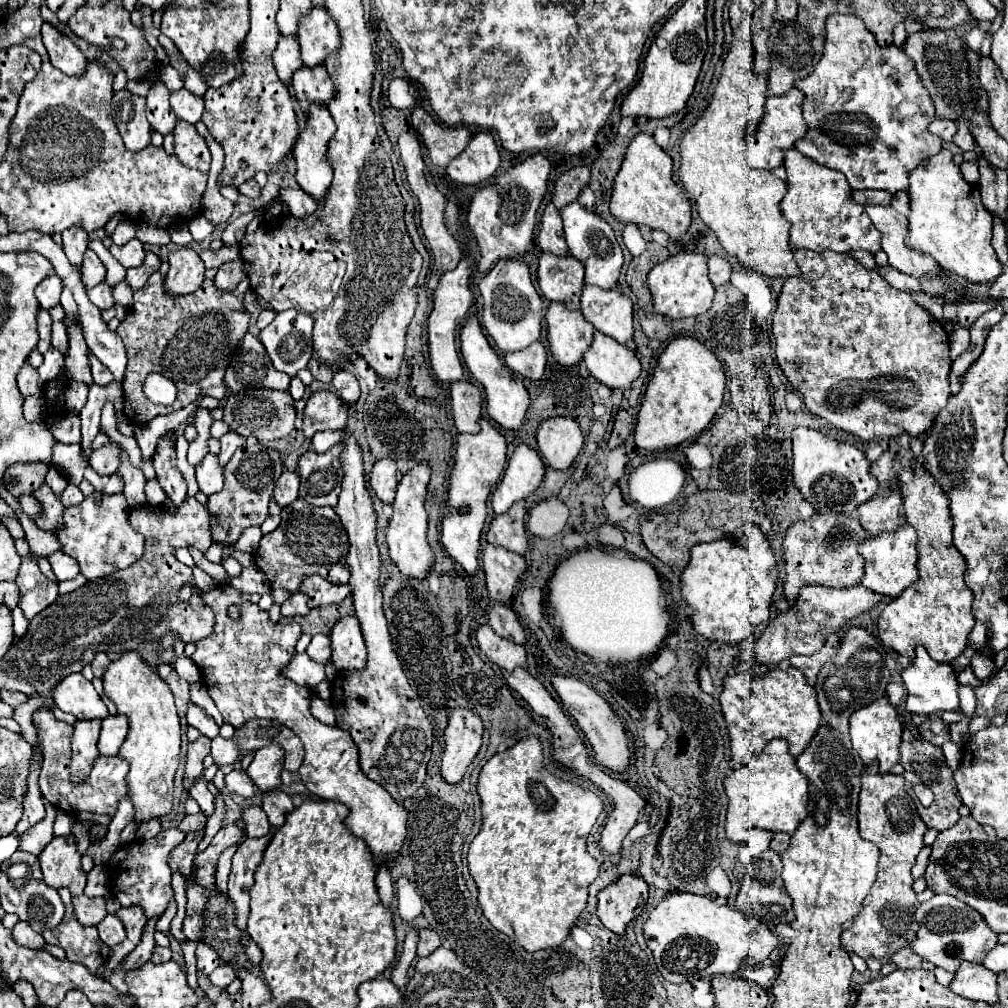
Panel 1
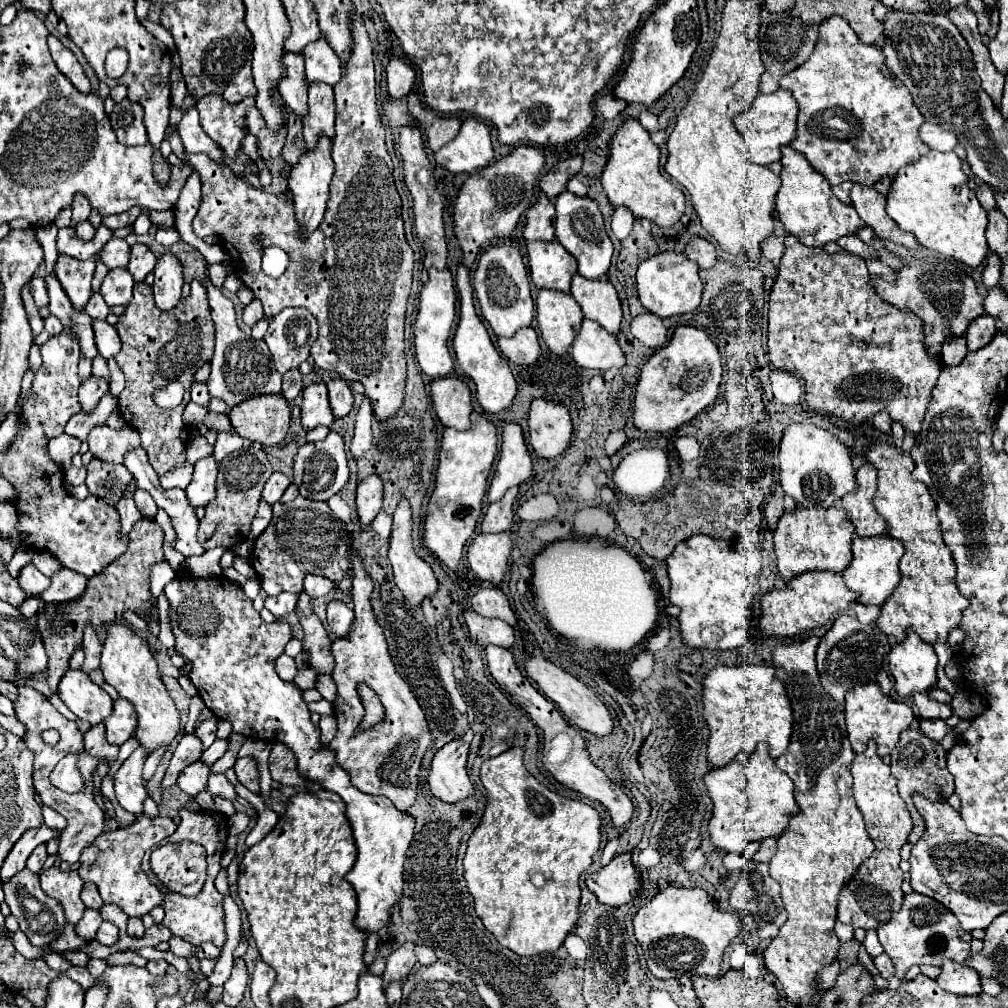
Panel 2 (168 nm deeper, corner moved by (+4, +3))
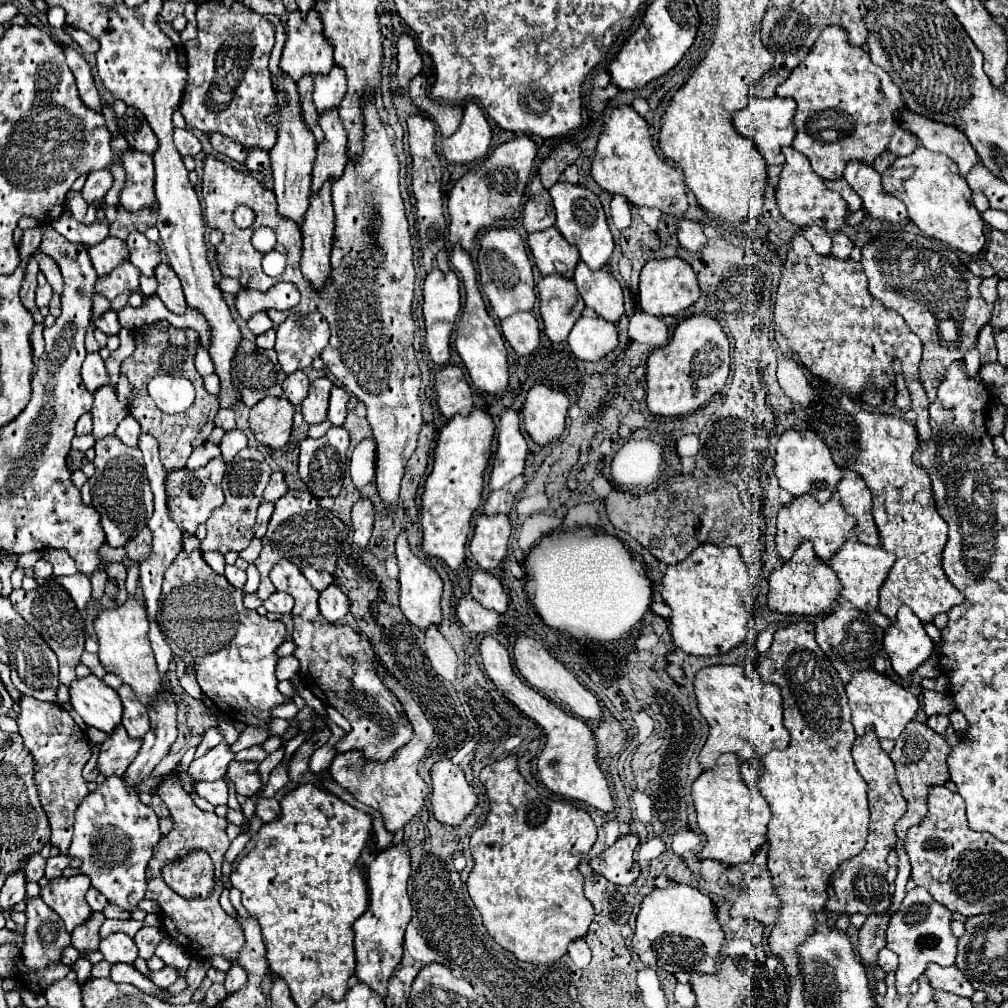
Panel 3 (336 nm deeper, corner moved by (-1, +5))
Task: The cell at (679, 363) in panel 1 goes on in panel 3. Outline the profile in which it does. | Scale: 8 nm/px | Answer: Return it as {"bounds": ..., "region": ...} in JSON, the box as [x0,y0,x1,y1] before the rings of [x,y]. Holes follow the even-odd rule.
{"bounds":[647,314,729,416],"region":[[[699,314],[683,320],[675,330],[673,338],[653,350],[647,358],[647,408],[659,416],[683,416],[695,412],[715,396],[729,376],[729,340],[721,324]]]}

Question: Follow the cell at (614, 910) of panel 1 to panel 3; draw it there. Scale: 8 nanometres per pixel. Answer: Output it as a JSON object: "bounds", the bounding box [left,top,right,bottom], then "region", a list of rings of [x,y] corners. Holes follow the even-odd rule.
{"bounds":[591,834,639,884],"region":[[[625,834],[615,840],[613,846],[603,850],[591,860],[591,868],[605,876],[609,882],[631,884],[639,876],[639,864],[633,860],[633,850],[637,848],[637,834]]]}

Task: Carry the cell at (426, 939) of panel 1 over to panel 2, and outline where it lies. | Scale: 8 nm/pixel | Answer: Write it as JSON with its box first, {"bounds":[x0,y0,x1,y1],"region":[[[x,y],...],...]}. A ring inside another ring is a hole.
{"bounds":[384,942,418,986],"region":[[[404,942],[400,948],[396,948],[386,962],[386,972],[384,972],[384,986],[388,986],[390,980],[404,980],[408,976],[408,972],[412,970],[412,966],[418,962],[416,954],[414,954],[416,944],[414,942]],[[396,972],[396,974],[394,974]]]}

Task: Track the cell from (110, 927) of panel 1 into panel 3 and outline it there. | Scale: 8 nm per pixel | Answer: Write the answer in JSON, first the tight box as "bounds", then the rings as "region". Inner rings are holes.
{"bounds":[99,934,137,964],"region":[[[111,934],[105,940],[101,940],[101,948],[99,948],[105,956],[107,962],[125,962],[125,964],[133,964],[137,958],[137,946],[133,942],[133,938],[129,938],[127,934]]]}

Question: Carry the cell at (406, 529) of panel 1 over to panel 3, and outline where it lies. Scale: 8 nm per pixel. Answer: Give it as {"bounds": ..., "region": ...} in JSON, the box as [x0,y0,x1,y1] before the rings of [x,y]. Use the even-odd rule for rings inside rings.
{"bounds":[397,532,443,630],"region":[[[405,532],[397,538],[397,564],[399,564],[399,606],[403,610],[403,616],[417,626],[419,630],[427,630],[429,626],[439,626],[441,624],[441,608],[439,608],[439,600],[441,600],[441,592],[443,592],[443,582],[439,578],[439,574],[435,570],[431,570],[429,566],[425,566],[409,548]]]}

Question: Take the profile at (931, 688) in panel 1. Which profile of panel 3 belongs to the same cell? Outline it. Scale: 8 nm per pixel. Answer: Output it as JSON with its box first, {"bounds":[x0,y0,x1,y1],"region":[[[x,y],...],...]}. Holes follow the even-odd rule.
{"bounds":[883,606,933,678],"region":[[[901,606],[897,620],[883,636],[883,648],[893,670],[905,678],[933,654],[933,640],[923,630],[921,620],[907,606]]]}

